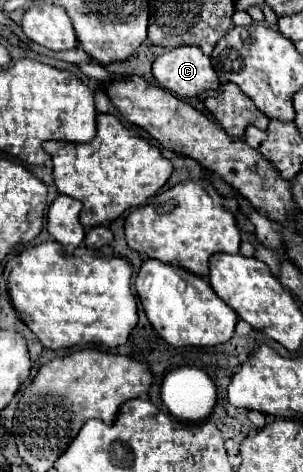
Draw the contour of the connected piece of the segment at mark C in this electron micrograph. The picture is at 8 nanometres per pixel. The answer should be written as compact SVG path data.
M198 47L170 49L156 57L152 73L162 89L178 97L196 97L202 91L216 91L220 85L210 57Z

